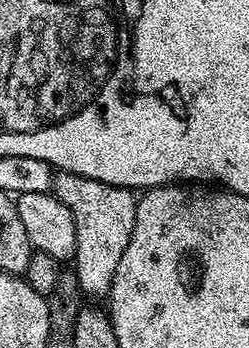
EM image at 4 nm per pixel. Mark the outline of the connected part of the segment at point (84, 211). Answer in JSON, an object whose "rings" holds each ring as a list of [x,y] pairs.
{"rings":[[[57,172],[52,178],[53,197],[58,198],[74,215],[76,228],[76,255],[72,265],[76,285],[86,294],[103,298],[112,286],[118,263],[130,243],[136,218],[137,194],[98,179],[86,179],[82,175]]]}

